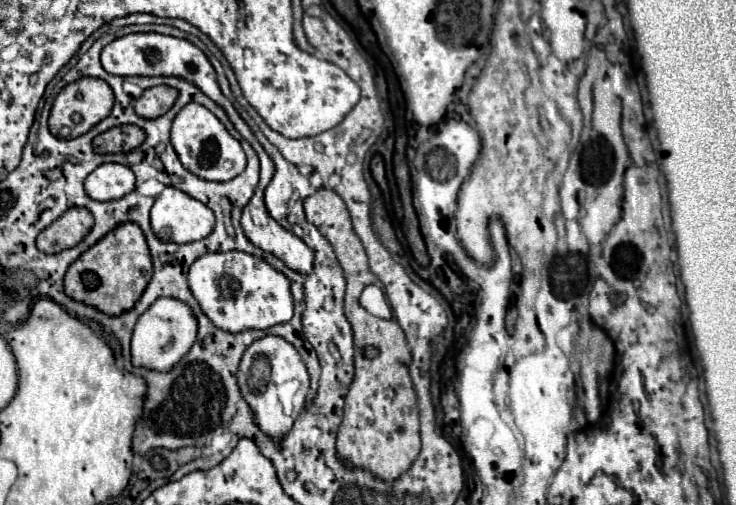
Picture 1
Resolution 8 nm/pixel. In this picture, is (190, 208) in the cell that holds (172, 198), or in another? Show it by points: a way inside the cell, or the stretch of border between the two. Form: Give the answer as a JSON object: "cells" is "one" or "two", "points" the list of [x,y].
{"cells":"one","points":[[181,202]]}

